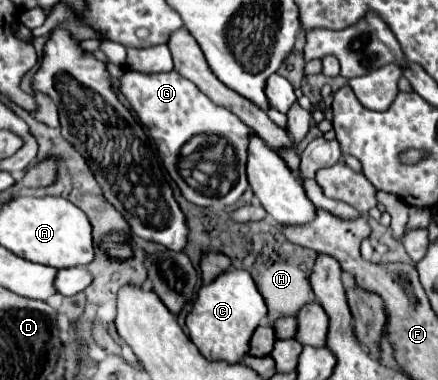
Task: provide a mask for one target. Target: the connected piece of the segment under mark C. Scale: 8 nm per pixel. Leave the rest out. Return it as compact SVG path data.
M230 269L222 273L214 283L204 285L198 293L192 313L186 317L190 339L208 361L238 363L250 349L250 337L260 321L266 317L266 303L256 289L248 271Z

